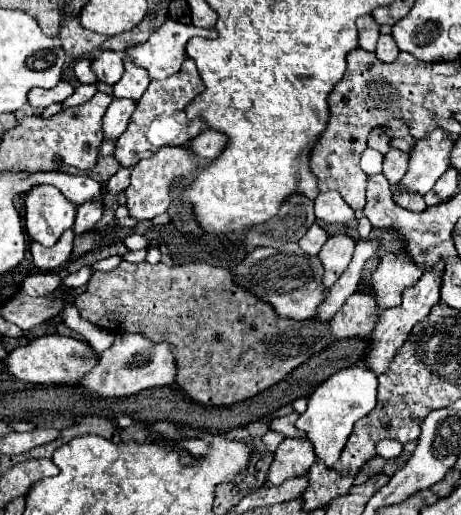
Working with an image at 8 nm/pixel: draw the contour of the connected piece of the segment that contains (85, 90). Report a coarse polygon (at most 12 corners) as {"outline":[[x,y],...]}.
{"outline":[[79,85],[63,109],[89,101],[95,93],[95,85]]}

